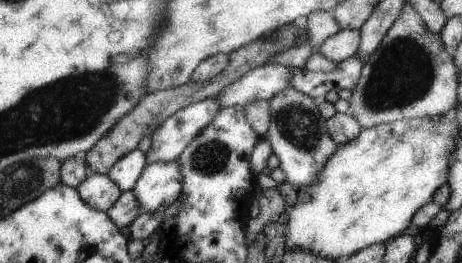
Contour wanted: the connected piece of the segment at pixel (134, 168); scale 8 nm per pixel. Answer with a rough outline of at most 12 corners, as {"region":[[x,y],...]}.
{"region":[[133,149],[114,163],[107,176],[131,190],[147,165]]}

